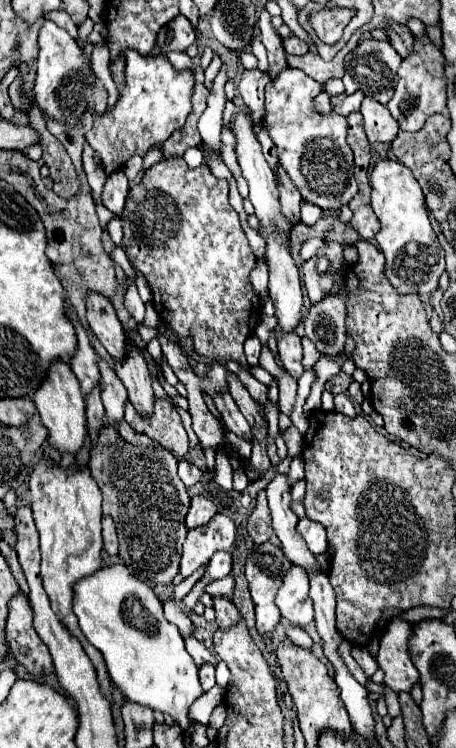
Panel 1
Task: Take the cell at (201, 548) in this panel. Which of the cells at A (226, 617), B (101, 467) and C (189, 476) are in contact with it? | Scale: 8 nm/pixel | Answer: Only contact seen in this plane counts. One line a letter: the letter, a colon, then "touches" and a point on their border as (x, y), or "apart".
A: apart
B: touches (181, 552)
C: apart

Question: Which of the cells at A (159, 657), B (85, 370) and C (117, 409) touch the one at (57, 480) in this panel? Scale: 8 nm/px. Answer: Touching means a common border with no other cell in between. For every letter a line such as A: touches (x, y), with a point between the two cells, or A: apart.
A: touches (80, 627)
B: apart
C: apart

